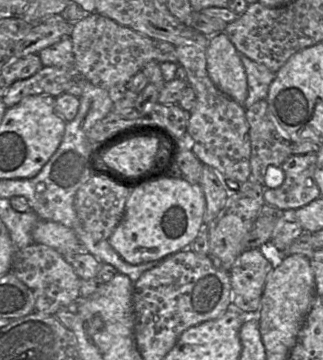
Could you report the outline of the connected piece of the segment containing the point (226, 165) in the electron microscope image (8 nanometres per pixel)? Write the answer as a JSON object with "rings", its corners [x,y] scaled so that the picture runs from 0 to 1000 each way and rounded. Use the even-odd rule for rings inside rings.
{"rings":[[[632,128],[545,131],[548,175],[570,189],[582,236],[607,267],[604,294],[585,311],[570,403],[588,411],[632,461],[663,469],[697,503],[755,511],[777,486],[777,394],[762,303],[663,236],[641,197],[638,139],[641,131]]]}

